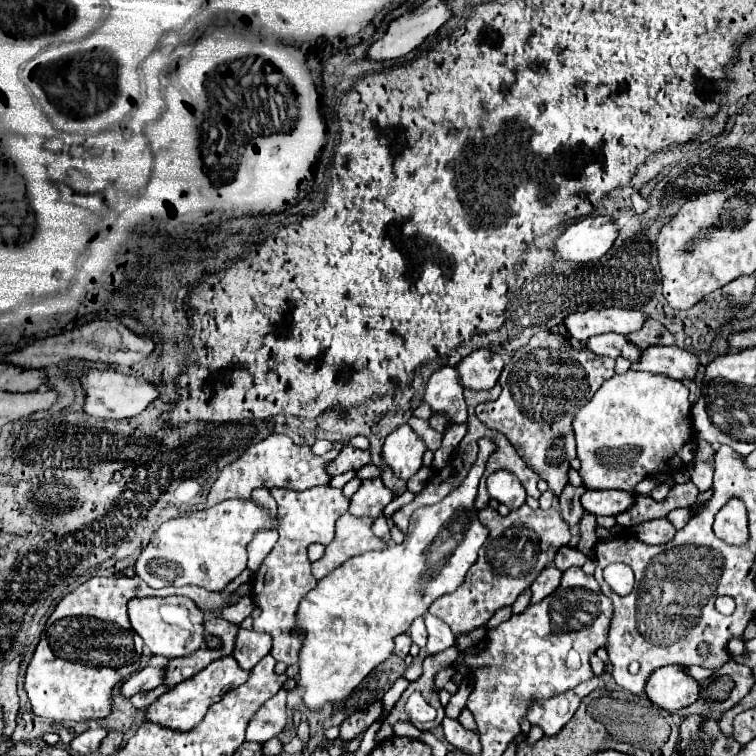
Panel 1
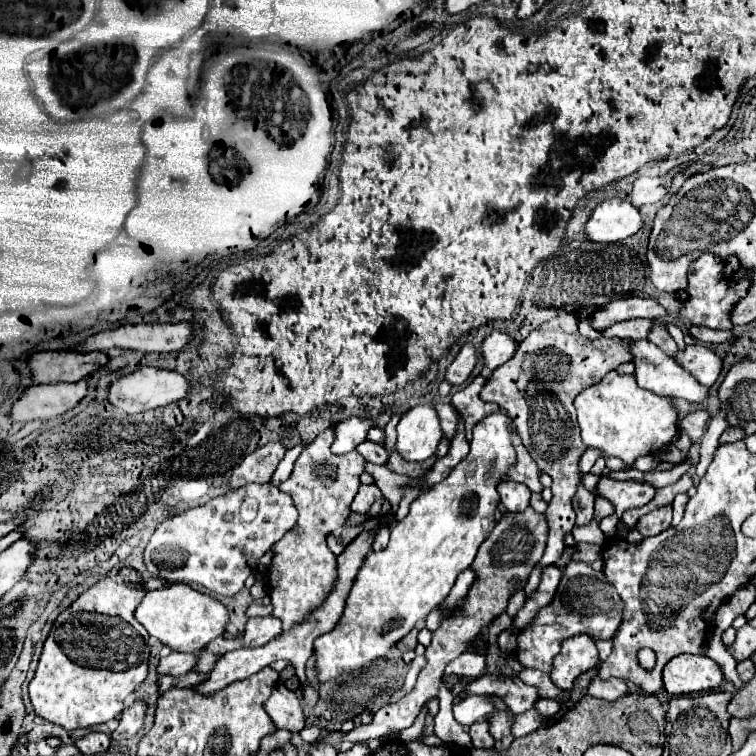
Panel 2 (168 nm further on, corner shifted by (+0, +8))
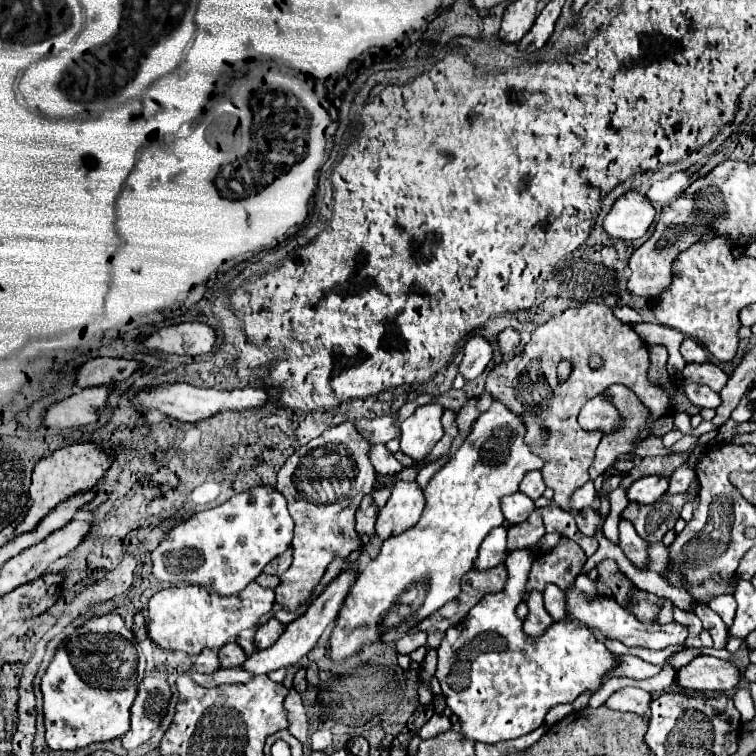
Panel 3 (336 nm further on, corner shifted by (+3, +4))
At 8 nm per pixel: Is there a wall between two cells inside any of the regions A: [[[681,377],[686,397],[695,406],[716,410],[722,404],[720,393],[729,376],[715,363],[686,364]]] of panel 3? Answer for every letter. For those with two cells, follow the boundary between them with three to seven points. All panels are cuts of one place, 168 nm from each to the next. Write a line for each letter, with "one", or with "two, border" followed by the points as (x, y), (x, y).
A: two, border (686, 385), (689, 382), (706, 384), (719, 393)

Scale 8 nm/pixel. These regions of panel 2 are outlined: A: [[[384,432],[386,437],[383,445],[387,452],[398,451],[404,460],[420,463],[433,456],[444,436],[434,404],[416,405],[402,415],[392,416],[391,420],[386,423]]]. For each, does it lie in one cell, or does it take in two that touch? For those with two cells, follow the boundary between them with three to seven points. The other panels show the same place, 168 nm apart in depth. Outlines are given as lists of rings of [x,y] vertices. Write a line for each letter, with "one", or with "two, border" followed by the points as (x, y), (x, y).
A: two, border (401, 415), (396, 424), (395, 450)

